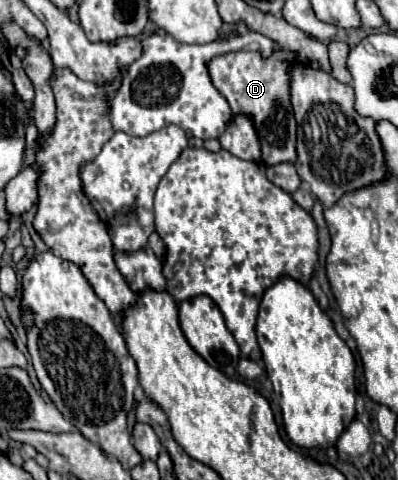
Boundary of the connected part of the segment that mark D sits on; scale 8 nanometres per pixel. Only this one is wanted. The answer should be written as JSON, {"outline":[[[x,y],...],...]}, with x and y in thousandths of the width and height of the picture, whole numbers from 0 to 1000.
{"outline":[[[691,102],[671,123],[651,106],[595,106],[550,115],[525,131],[525,156],[545,190],[580,219],[585,240],[621,240],[636,252],[656,298],[656,335],[666,344],[696,340],[736,340],[746,327],[741,315],[741,244],[731,231],[731,194],[726,173],[731,156],[721,156],[721,140],[751,127],[746,110],[726,110],[711,102]]]}

